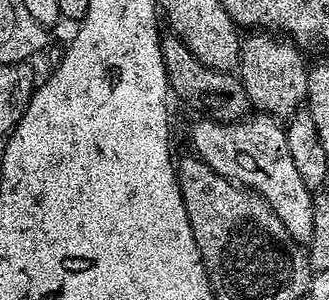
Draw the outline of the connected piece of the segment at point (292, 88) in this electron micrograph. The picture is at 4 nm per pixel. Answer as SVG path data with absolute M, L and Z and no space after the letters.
M249 33L241 40L241 59L236 70L250 104L262 115L272 115L278 121L288 121L306 106L309 67L302 48L292 39L276 33Z

